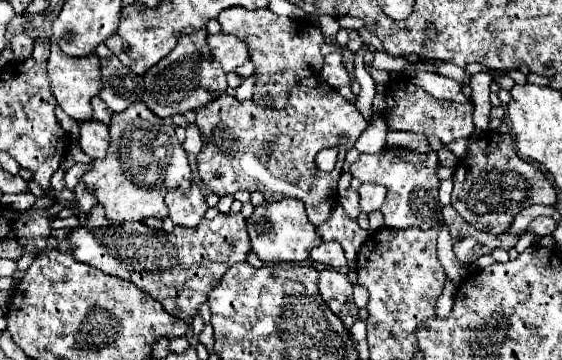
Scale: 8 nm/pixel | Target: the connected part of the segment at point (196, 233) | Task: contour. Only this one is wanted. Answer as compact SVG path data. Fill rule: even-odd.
M96 203L86 221L86 227L72 227L66 235L74 259L134 283L170 313L180 313L184 319L194 317L198 307L208 301L208 293L220 283L224 273L234 263L246 261L250 251L246 219L242 213L220 213L214 219L202 219L198 227L176 225L174 231L166 233L164 229L156 231L146 223L106 223L104 207Z

